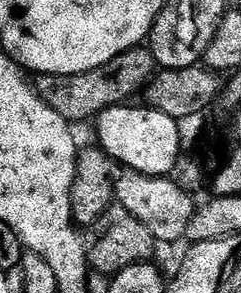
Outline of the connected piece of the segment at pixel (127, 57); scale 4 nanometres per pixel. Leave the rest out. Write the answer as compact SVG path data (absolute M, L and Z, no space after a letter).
M149 46L133 47L120 57L112 57L112 61L104 61L104 65L96 65L96 69L88 69L84 73L71 75L39 74L33 80L34 91L48 105L48 109L56 109L60 117L64 117L71 125L97 120L100 113L113 107L129 104L133 95L141 96L156 74L156 64Z

